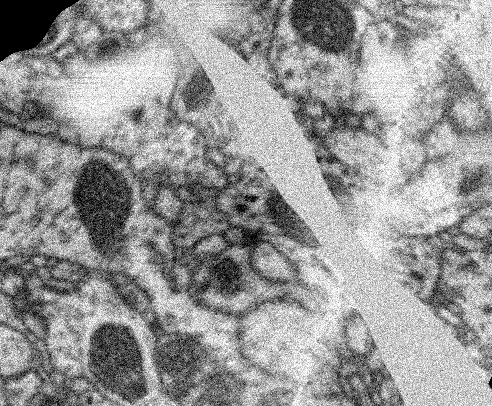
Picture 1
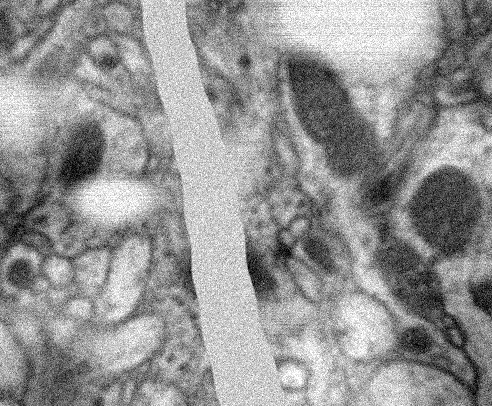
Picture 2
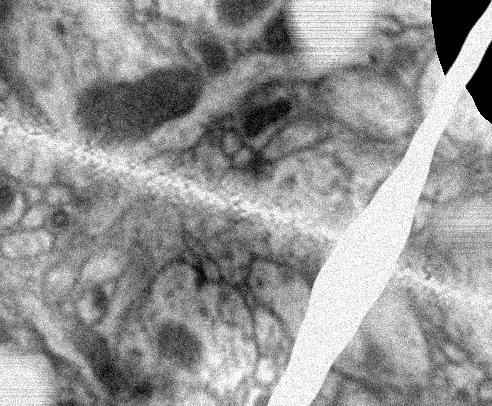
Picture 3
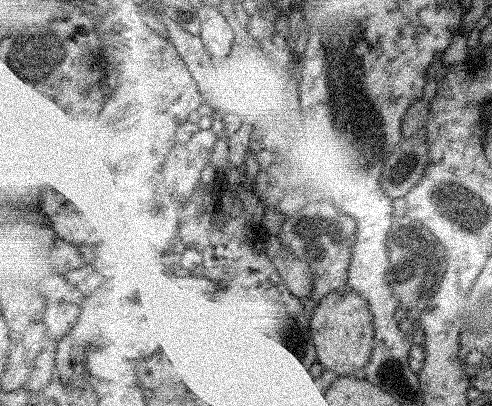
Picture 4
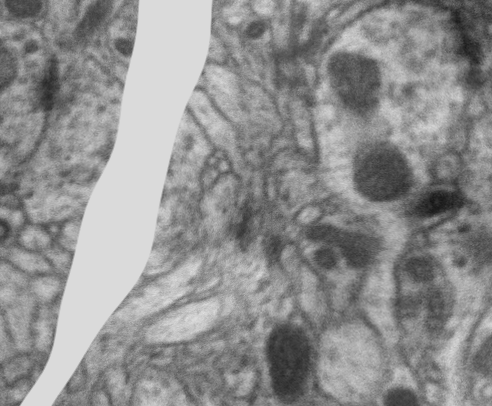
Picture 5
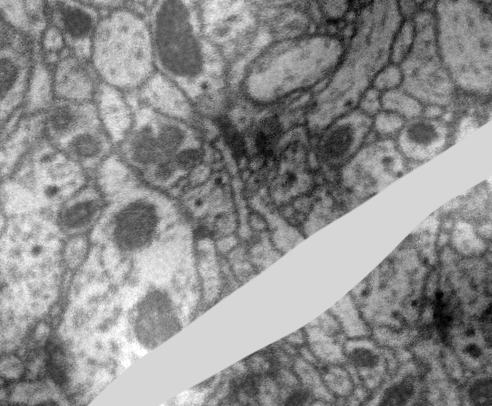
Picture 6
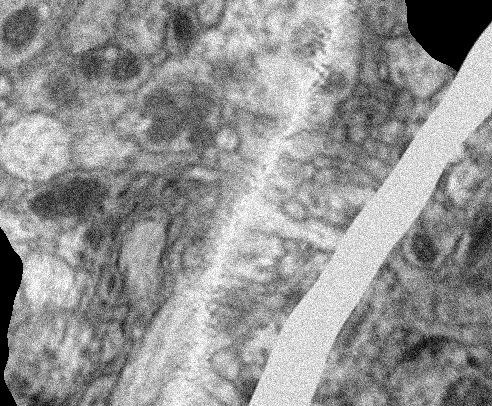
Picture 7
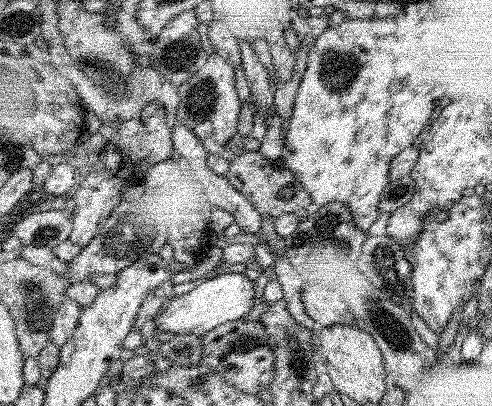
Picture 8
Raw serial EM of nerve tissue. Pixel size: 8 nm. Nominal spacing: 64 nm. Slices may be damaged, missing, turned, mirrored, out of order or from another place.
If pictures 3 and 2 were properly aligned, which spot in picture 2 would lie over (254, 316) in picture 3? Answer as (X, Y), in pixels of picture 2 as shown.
(104, 249)

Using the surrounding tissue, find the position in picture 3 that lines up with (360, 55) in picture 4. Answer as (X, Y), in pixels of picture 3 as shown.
(109, 89)

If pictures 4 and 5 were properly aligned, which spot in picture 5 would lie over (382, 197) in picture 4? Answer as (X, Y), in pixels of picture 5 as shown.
(400, 227)

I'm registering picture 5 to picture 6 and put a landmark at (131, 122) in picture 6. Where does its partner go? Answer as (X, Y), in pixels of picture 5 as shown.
(366, 281)

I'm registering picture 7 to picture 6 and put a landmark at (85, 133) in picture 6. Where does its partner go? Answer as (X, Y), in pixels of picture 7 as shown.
(111, 78)

